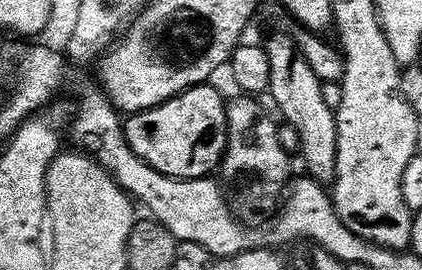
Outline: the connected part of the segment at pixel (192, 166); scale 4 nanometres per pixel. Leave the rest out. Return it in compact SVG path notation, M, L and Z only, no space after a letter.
M211 82L195 84L163 104L144 112L130 113L123 126L123 137L129 142L133 154L166 176L180 176L182 180L191 180L195 176L210 177L218 169L223 147L227 144L225 96L213 85Z

